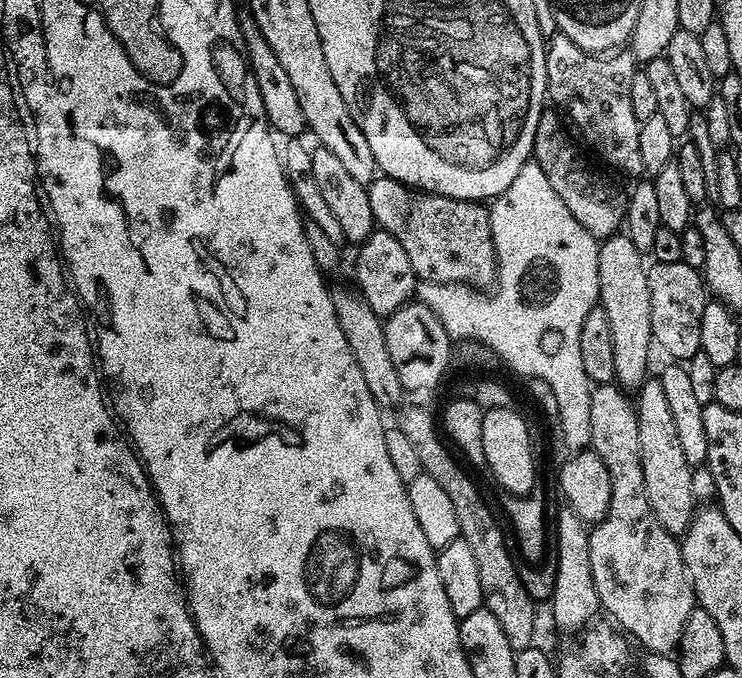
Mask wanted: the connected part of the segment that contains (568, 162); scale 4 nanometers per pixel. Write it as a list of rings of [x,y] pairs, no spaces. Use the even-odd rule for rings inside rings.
[[[545,110],[538,118],[538,130],[534,134],[532,156],[542,166],[546,178],[550,178],[550,186],[554,186],[554,194],[566,202],[566,210],[586,226],[591,236],[607,238],[621,231],[626,211],[626,196],[612,184],[607,184],[600,176],[595,176],[582,161],[576,157],[576,148],[568,141],[566,133],[560,129],[562,120],[555,111]]]

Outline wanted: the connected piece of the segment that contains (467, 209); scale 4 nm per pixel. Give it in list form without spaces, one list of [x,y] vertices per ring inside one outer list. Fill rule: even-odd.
[[[380,174],[371,184],[367,185],[368,197],[370,198],[370,210],[374,210],[374,218],[378,225],[379,231],[394,234],[394,238],[398,238],[398,242],[402,246],[402,250],[406,250],[406,254],[410,257],[410,266],[414,266],[417,277],[421,281],[429,284],[467,284],[468,287],[477,290],[488,290],[495,285],[496,282],[496,251],[494,250],[494,240],[490,234],[490,218],[488,217],[488,208],[483,203],[474,200],[455,200],[449,196],[439,196],[433,192],[422,192],[418,188],[409,188],[407,184],[398,182],[394,178]]]

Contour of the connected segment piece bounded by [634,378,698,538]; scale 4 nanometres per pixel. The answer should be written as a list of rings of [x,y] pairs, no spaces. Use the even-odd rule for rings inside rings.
[[[659,378],[645,379],[635,397],[636,417],[638,418],[638,435],[642,449],[642,478],[646,478],[646,498],[654,510],[661,526],[671,536],[683,537],[697,511],[696,496],[692,493],[693,465],[686,462],[682,446],[678,442],[678,429],[670,415],[670,406],[666,403],[666,394],[662,391]]]

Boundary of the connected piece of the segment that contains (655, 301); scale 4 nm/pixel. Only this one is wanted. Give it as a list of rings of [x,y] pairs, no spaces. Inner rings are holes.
[[[678,262],[653,263],[648,268],[648,285],[650,286],[650,326],[655,347],[660,348],[676,362],[687,362],[694,354],[701,352],[702,342],[702,310],[708,304],[710,293],[705,285],[701,269]]]

